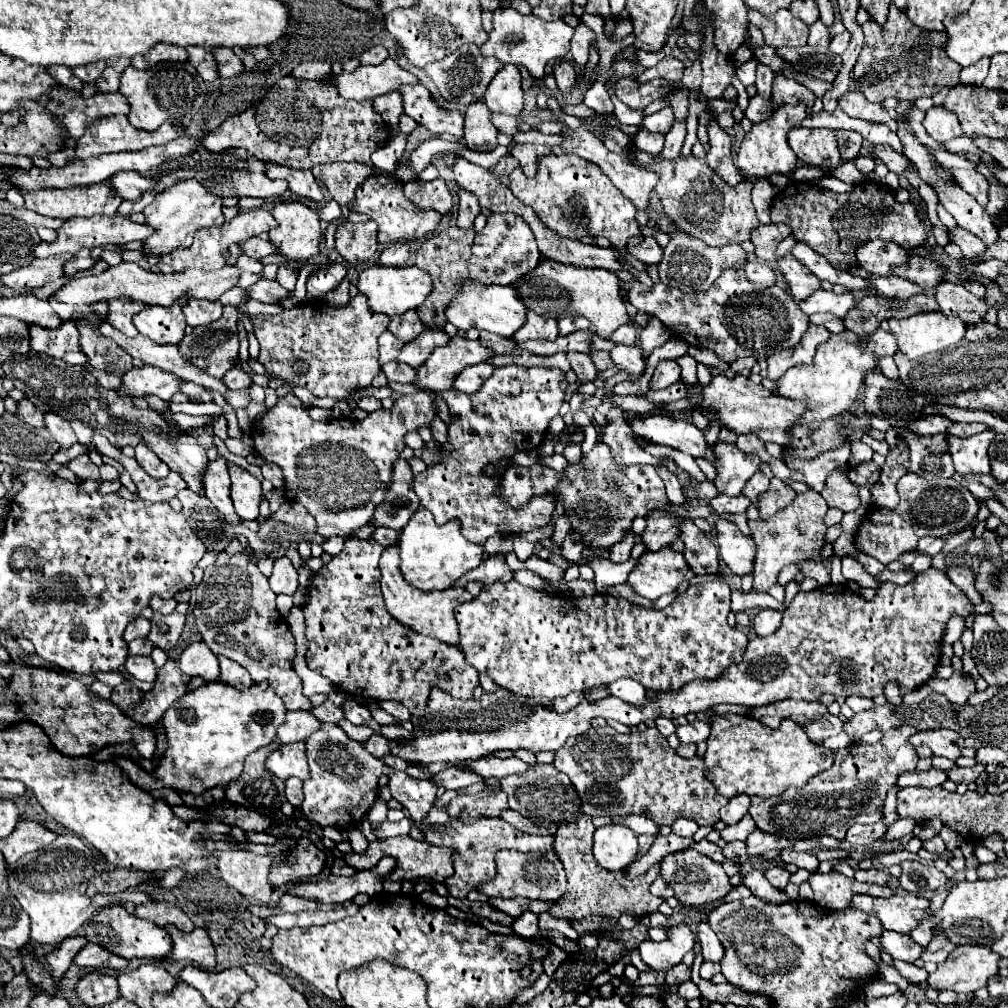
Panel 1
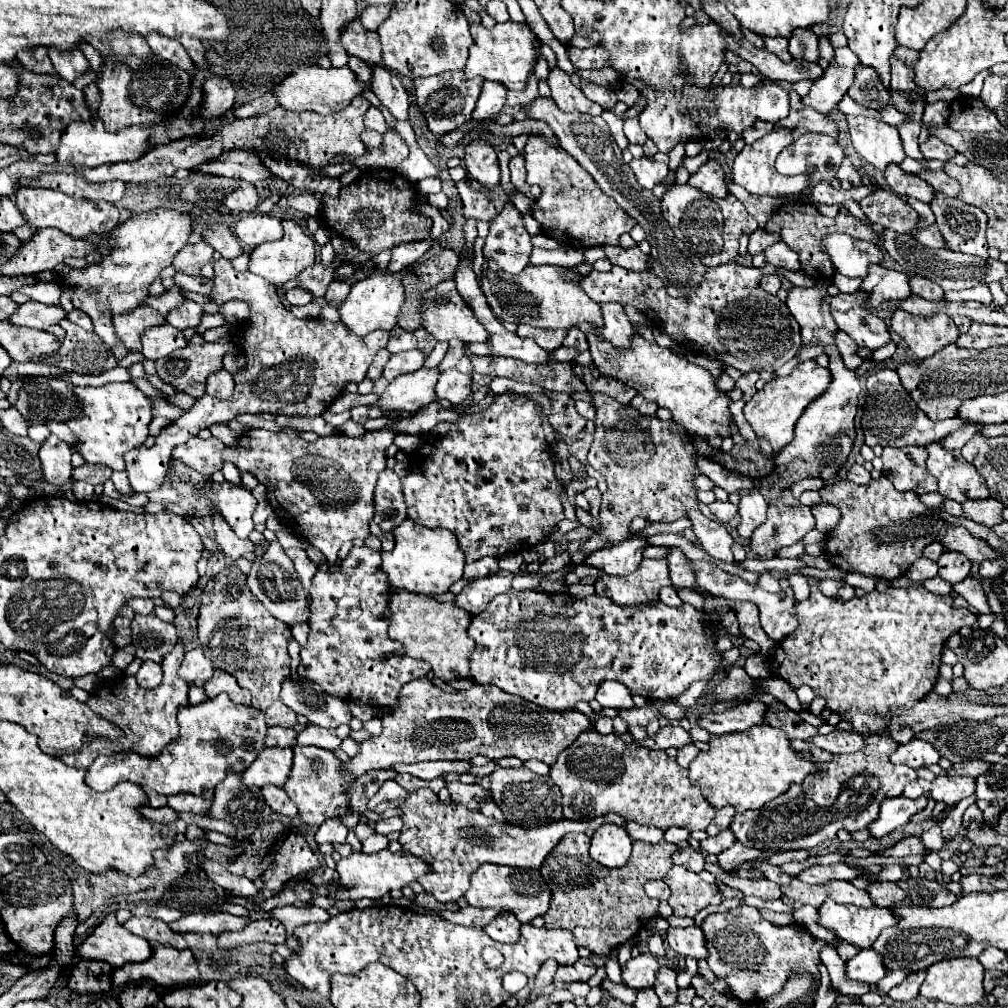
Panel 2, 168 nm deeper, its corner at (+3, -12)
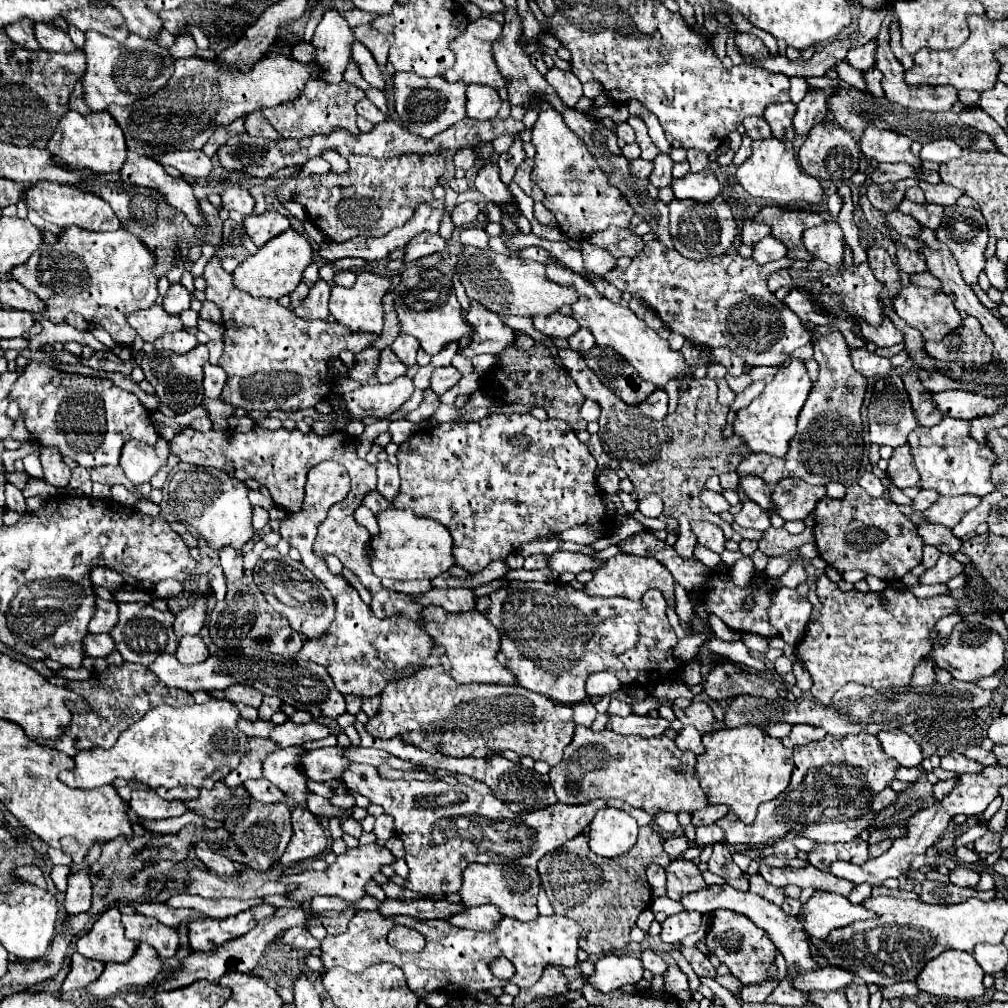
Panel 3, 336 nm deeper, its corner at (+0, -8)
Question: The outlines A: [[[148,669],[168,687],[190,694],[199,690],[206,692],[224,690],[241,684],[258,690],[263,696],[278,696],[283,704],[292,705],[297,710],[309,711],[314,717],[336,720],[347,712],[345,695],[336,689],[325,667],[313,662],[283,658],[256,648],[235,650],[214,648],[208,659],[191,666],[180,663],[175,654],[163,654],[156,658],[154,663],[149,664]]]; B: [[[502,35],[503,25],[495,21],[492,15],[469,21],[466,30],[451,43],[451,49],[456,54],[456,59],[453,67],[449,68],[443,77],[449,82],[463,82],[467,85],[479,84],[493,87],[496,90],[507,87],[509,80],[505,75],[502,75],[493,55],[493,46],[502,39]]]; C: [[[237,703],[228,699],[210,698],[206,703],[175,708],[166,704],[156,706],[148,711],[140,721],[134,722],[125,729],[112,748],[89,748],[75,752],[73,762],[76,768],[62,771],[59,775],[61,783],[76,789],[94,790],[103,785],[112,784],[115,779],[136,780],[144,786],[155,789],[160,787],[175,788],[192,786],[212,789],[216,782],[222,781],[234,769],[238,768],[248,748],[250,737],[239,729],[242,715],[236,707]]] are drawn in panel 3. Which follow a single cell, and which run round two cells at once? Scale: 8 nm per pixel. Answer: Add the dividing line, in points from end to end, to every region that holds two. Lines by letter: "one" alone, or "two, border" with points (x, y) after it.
A: one
B: one
C: one

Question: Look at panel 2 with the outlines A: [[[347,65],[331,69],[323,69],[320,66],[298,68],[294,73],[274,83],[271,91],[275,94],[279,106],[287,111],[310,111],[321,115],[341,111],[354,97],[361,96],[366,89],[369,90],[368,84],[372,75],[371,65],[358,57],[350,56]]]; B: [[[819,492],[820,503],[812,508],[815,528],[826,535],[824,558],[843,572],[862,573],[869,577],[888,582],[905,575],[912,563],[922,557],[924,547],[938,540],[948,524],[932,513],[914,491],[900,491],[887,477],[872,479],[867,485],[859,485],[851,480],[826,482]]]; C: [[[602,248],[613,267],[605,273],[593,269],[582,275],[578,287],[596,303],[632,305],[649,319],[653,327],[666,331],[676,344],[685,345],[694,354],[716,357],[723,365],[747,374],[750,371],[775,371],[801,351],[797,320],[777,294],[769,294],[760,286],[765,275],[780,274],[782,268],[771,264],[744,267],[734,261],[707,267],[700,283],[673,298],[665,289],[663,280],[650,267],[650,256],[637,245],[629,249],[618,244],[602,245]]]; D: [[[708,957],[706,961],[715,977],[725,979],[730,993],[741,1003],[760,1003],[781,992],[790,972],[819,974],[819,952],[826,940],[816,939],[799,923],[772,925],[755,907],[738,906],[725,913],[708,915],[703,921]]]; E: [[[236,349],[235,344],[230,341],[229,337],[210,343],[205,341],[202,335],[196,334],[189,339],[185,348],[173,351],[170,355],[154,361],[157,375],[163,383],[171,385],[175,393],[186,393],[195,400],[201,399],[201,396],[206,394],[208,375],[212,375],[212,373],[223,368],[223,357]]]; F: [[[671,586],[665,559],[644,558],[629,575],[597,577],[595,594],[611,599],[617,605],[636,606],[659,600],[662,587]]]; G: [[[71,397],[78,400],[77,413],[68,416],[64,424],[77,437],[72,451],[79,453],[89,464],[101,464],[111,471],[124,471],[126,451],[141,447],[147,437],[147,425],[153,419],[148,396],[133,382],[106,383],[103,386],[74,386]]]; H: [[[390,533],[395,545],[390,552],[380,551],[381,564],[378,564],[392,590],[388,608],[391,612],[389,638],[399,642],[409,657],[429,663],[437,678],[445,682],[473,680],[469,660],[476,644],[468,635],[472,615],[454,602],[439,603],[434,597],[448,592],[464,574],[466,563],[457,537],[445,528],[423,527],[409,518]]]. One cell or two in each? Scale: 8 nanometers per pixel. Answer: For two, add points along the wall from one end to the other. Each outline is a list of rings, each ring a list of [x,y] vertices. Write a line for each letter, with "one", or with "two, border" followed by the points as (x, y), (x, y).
A: two, border (348, 65), (348, 68), (359, 80), (368, 83)
B: two, border (820, 502), (833, 505), (840, 513), (837, 522), (826, 535)
C: two, border (648, 262), (641, 270), (633, 270), (617, 264), (612, 265)
D: one
E: one
F: one
G: one
H: two, border (392, 590), (395, 587), (411, 593), (426, 594), (433, 597)

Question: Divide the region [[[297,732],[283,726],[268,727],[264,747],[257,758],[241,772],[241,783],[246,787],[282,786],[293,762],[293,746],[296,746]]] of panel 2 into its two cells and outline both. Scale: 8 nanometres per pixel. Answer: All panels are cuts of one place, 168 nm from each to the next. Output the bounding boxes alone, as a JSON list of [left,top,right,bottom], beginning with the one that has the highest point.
[[264,726,297,748],[241,747,293,788]]

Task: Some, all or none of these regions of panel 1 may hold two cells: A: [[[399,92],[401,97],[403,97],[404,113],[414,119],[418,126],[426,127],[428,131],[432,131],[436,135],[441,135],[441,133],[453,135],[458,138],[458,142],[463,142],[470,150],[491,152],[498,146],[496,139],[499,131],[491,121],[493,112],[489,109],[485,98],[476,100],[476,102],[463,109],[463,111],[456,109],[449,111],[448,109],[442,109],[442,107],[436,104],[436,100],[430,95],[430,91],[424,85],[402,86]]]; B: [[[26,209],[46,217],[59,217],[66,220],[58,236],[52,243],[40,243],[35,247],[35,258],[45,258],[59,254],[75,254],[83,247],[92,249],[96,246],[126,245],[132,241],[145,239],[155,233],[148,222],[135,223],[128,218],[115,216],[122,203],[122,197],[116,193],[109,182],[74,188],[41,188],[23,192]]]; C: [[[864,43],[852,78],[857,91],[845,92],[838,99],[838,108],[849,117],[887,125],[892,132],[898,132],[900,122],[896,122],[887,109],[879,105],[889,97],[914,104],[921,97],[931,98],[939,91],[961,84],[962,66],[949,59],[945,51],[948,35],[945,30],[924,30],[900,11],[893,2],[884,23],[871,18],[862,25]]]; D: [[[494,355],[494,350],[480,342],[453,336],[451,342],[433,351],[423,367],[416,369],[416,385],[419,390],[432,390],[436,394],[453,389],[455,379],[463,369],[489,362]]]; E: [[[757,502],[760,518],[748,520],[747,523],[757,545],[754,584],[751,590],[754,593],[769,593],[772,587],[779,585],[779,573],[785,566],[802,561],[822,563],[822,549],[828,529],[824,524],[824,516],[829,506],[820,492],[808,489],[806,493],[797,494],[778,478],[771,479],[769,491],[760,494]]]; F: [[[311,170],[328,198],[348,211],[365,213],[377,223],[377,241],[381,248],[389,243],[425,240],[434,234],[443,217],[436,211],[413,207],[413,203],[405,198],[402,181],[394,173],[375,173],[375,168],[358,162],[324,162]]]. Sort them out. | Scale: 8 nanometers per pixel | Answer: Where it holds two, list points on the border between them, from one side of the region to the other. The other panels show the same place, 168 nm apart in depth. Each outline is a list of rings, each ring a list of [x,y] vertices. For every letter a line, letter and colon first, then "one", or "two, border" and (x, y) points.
A: two, border (463, 111), (463, 126), (463, 141)
B: two, border (114, 216), (95, 214), (87, 217), (71, 216), (66, 220)
C: two, border (857, 90), (871, 102), (878, 104)
D: one
E: two, border (797, 494), (786, 506), (772, 516), (759, 518)
F: two, border (375, 173), (370, 174), (355, 189), (354, 202), (350, 207), (352, 210)

